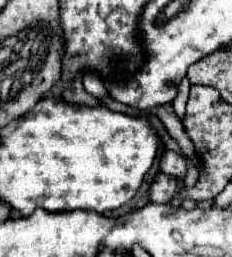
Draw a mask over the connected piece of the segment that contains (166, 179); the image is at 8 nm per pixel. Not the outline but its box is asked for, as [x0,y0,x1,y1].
[151,173,177,203]

